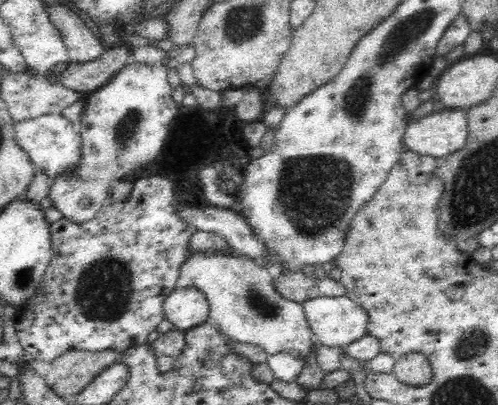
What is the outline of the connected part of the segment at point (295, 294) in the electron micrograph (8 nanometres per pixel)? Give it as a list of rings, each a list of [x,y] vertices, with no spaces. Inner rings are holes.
[[[300,271],[284,275],[276,274],[273,287],[286,300],[303,303],[320,297],[320,288],[314,277],[304,276]]]

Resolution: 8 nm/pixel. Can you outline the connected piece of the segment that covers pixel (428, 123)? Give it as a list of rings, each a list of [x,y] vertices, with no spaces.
[[[439,108],[422,117],[410,117],[403,144],[408,151],[443,159],[464,148],[468,138],[465,109]]]

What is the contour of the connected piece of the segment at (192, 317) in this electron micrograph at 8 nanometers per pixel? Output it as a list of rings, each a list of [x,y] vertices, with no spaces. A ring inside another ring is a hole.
[[[175,288],[164,300],[164,318],[178,330],[200,326],[208,317],[208,299],[197,288]]]

